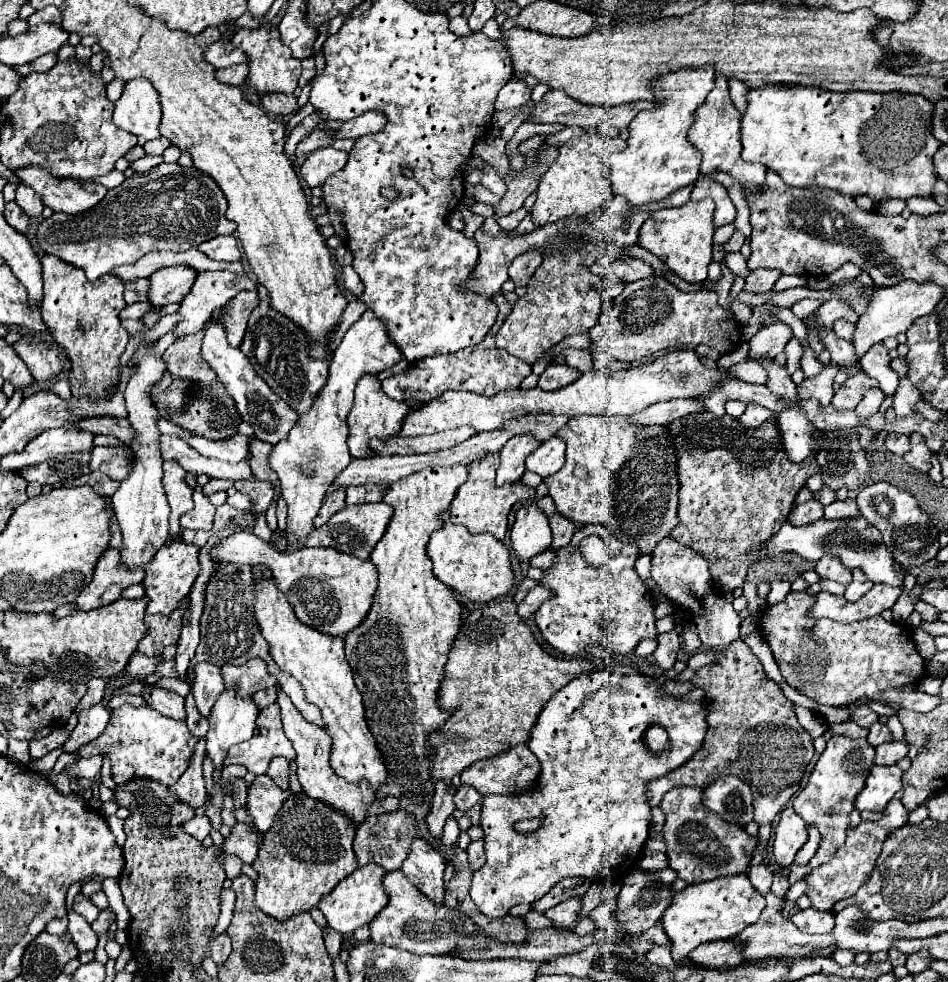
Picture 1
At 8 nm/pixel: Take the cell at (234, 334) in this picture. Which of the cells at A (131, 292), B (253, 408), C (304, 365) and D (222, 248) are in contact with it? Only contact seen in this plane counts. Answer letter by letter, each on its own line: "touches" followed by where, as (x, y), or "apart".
A: apart
B: touches (225, 334)
C: touches (249, 317)
D: apart

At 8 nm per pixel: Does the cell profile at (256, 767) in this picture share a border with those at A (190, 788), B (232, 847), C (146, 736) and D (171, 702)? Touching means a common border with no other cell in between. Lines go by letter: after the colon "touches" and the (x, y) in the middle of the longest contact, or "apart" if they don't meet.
A: apart
B: apart
C: apart
D: apart

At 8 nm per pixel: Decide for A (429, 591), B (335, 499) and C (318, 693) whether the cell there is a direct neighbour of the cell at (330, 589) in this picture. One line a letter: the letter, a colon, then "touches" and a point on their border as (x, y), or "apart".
A: touches (372, 601)
B: apart
C: touches (295, 612)

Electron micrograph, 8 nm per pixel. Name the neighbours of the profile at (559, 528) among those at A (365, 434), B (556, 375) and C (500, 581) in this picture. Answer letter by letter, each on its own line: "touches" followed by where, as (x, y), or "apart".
A: apart
B: apart
C: apart

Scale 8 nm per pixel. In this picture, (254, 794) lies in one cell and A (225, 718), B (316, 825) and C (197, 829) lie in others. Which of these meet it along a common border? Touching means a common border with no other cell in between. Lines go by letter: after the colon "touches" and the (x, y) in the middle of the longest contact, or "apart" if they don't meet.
A: apart
B: touches (277, 814)
C: apart

